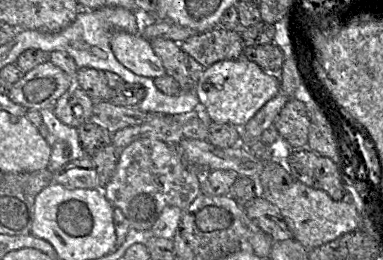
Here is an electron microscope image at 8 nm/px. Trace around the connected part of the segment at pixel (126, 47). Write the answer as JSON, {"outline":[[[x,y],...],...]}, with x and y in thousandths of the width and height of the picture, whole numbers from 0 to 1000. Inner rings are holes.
{"outline":[[[305,115],[290,135],[287,173],[303,227],[347,281],[399,304],[433,285],[394,162],[371,135]]]}

